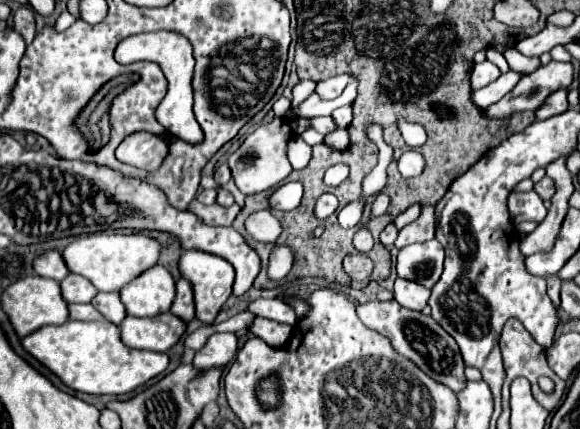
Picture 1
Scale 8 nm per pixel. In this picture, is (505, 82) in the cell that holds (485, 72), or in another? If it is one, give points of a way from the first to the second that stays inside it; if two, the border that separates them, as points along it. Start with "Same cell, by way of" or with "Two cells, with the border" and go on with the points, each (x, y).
Two cells, with the border (472, 91), (488, 86), (489, 84), (491, 84), (491, 82), (497, 80), (497, 78), (499, 78), (499, 76), (501, 76), (502, 74)

